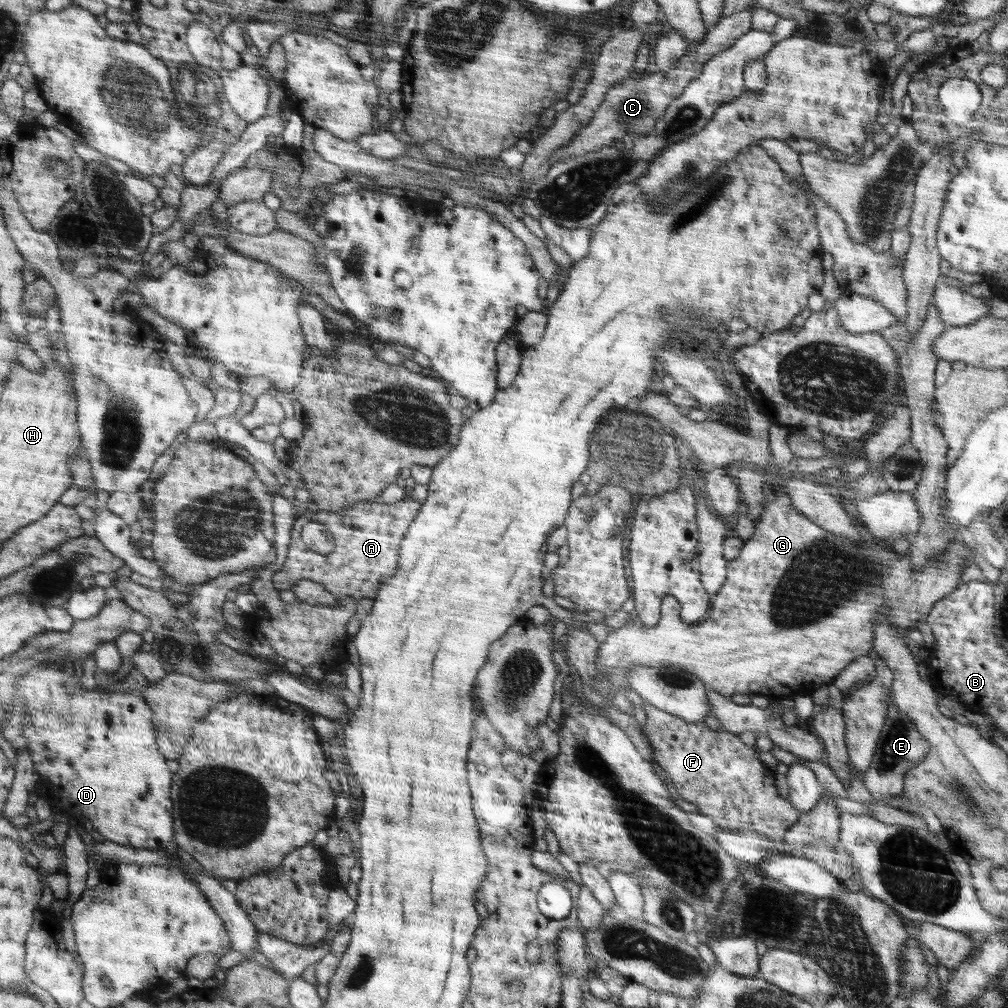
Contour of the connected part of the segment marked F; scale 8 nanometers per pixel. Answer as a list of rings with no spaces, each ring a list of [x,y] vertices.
[[[630,688],[624,693],[632,706],[644,708],[646,727],[643,732],[653,749],[653,760],[669,774],[677,793],[684,800],[696,805],[700,814],[714,819],[722,829],[754,830],[783,842],[791,826],[799,821],[800,811],[792,802],[778,796],[772,770],[766,768],[764,778],[764,764],[758,760],[754,746],[750,748],[742,744],[739,736],[726,730],[710,730],[703,722],[686,722],[660,710]]]

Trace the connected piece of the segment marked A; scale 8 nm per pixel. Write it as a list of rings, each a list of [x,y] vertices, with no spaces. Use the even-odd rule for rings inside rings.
[[[409,496],[392,504],[364,500],[340,512],[307,510],[292,524],[287,557],[280,570],[272,575],[273,586],[277,592],[291,590],[298,581],[308,579],[320,583],[327,592],[338,599],[374,600],[379,592],[379,586],[394,576],[396,562],[400,556],[400,545],[403,544],[404,537],[421,511],[420,502]],[[310,521],[328,527],[335,540],[335,549],[332,552],[318,554],[304,544],[301,530]]]

